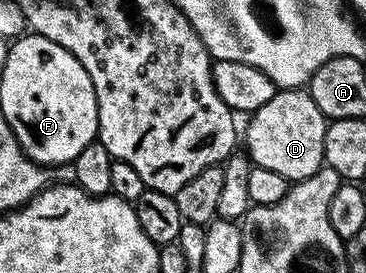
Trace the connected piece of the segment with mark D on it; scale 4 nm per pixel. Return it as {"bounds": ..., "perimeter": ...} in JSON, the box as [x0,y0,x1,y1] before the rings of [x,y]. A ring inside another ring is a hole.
{"bounds":[249,89,328,182],"perimeter":[[[283,89],[276,91],[264,107],[260,107],[256,114],[258,126],[250,133],[249,156],[254,165],[268,167],[268,171],[276,171],[276,175],[284,175],[287,182],[303,181],[316,175],[318,169],[324,165],[324,135],[328,118],[322,113],[320,107],[313,101],[312,95],[305,89]]]}

